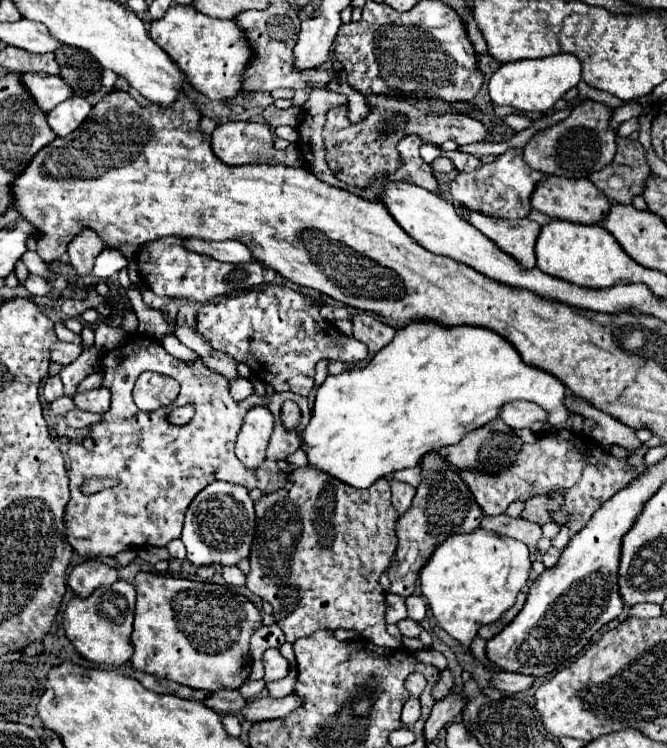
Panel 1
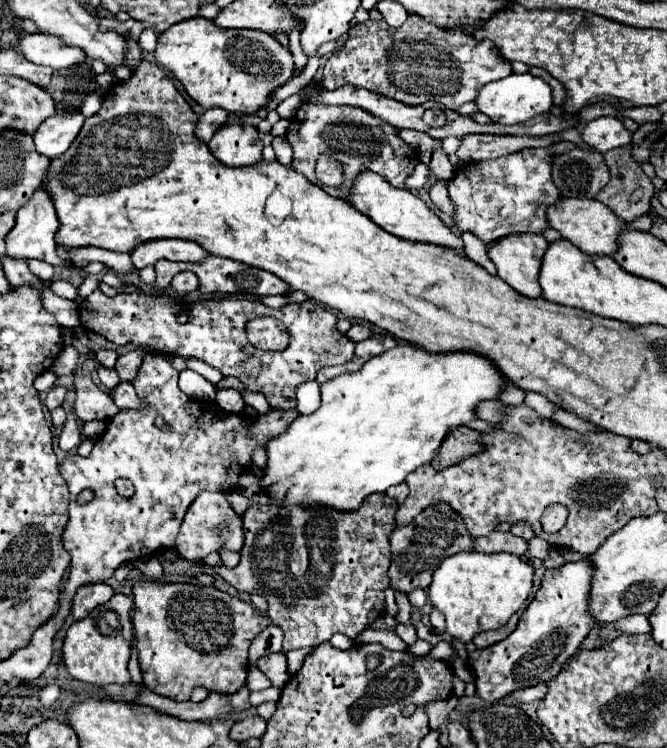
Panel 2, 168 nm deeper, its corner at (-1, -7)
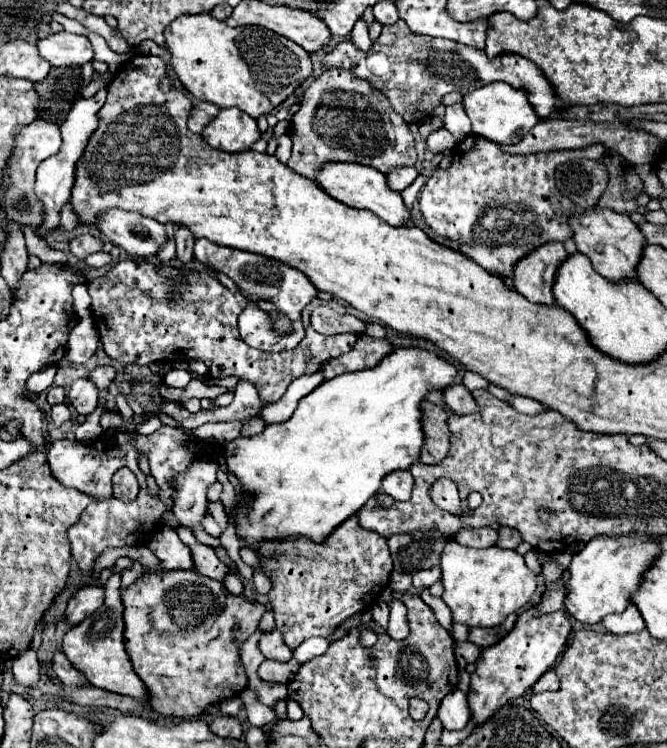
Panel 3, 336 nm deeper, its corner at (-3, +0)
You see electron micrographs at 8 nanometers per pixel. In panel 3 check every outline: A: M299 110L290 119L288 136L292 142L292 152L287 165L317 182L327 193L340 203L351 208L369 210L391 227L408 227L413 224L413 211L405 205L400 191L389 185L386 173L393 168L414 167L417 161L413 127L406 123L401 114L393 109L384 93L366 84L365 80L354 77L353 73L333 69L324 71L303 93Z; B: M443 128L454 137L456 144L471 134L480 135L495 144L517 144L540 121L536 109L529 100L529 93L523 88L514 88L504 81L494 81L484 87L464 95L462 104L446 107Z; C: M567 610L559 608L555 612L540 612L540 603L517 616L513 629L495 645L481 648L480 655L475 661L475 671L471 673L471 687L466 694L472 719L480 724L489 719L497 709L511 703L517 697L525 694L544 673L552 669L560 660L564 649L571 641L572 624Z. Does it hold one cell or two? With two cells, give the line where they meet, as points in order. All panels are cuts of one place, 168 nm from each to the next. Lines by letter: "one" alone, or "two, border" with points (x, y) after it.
A: two, border (385, 174), (369, 164), (331, 161), (326, 163), (317, 172), (314, 179)
B: two, border (462, 103), (463, 110), (470, 120), (473, 133)
C: one

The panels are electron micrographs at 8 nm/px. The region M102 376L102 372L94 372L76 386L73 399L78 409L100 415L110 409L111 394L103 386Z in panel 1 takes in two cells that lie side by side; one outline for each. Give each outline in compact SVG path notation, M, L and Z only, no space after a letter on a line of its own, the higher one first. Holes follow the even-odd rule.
M94 372L88 375L82 382L76 386L75 394L84 393L86 391L91 391L96 388L101 388L103 386L102 372Z
M104 386L84 393L74 394L73 399L78 409L92 414L104 415L106 410L110 409L111 394Z

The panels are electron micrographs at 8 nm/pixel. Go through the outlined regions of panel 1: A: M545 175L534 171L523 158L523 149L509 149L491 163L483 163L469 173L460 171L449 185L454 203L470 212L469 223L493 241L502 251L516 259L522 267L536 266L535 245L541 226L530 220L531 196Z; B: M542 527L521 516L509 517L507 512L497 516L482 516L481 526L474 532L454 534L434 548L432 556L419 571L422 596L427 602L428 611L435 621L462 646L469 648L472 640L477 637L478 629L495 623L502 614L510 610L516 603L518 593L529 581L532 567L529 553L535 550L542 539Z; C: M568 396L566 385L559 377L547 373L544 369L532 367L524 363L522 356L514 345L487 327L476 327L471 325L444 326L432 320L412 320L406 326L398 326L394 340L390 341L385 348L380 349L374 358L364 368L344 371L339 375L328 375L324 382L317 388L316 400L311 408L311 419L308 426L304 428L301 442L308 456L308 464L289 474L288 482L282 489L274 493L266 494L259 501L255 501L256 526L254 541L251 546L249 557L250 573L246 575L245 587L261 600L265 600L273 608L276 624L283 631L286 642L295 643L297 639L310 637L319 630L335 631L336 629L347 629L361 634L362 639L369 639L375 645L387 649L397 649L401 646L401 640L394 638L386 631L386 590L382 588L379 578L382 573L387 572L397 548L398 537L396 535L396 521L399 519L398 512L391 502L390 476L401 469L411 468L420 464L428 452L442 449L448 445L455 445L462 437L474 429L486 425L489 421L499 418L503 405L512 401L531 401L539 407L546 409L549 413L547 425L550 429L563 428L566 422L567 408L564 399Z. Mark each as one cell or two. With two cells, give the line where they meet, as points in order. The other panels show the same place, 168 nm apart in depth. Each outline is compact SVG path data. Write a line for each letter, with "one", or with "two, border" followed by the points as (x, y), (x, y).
A: two, border (469, 211), (478, 211), (484, 215), (496, 216), (502, 219), (517, 219), (527, 216)
B: two, border (480, 526), (490, 531), (516, 538), (531, 549)
C: two, border (308, 464), (320, 468), (330, 475), (358, 488), (366, 487), (382, 476), (389, 477)

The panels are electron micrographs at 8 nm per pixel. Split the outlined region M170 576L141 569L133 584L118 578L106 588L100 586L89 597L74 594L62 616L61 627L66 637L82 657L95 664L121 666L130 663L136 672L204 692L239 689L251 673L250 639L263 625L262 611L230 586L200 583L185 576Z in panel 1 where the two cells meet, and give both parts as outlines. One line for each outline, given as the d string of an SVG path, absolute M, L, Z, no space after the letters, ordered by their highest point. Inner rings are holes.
M142 570L136 574L134 585L136 588L135 616L133 621L133 630L131 633L131 645L133 655L129 661L136 672L148 673L153 677L166 679L179 683L180 685L190 687L191 689L203 690L204 692L215 692L220 690L237 690L249 679L250 668L252 667L252 657L250 657L249 646L252 634L262 627L262 611L260 611L248 597L244 597L230 586L216 585L216 583L200 583L192 581L185 576L172 576L170 574L155 574L148 570Z
M119 578L106 588L100 586L89 597L79 597L74 594L66 604L61 627L82 657L95 664L106 666L121 666L129 663L133 655L131 633L136 595L135 585Z

